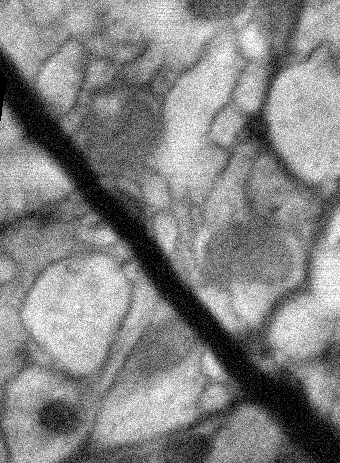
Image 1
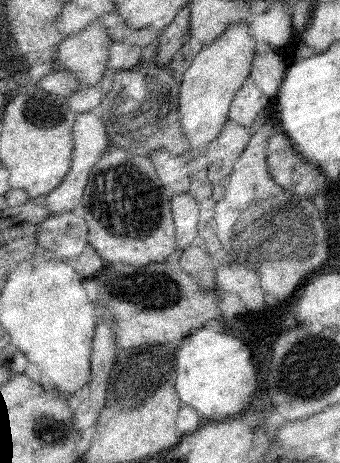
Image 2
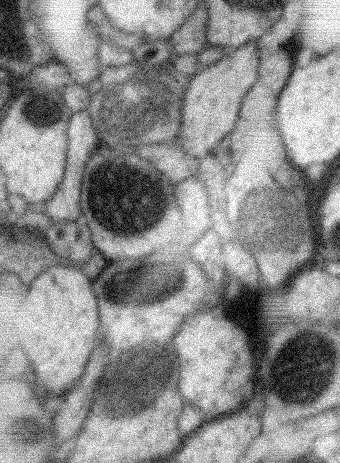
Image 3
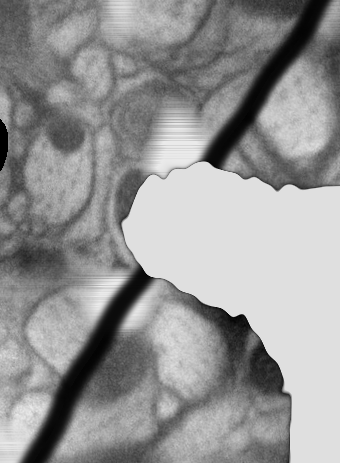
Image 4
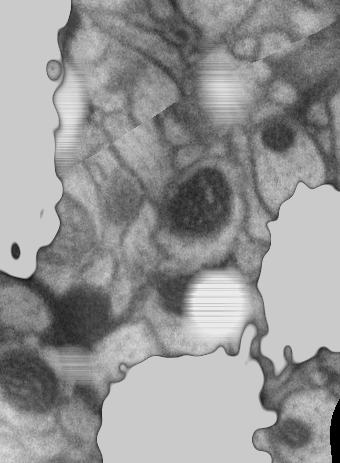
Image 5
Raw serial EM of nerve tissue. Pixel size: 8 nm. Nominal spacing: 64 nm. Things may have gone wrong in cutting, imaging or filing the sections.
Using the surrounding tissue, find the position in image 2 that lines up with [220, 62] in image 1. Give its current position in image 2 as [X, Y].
[236, 43]

